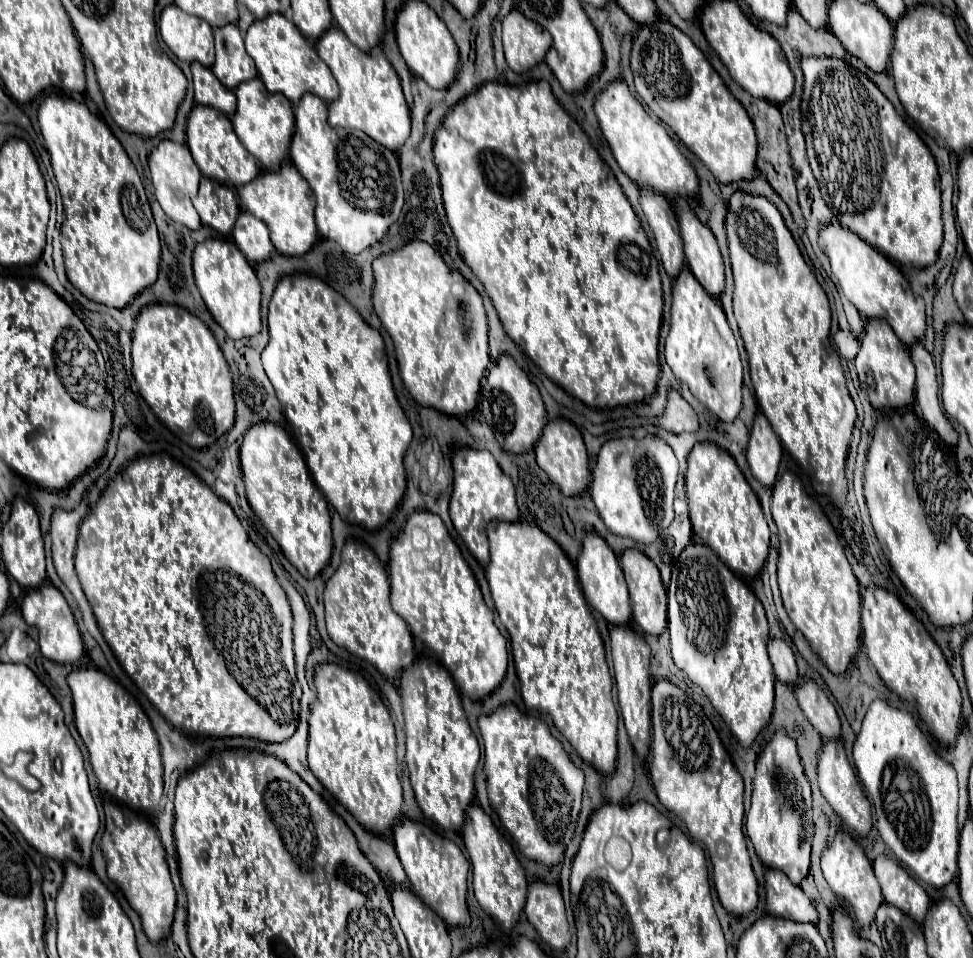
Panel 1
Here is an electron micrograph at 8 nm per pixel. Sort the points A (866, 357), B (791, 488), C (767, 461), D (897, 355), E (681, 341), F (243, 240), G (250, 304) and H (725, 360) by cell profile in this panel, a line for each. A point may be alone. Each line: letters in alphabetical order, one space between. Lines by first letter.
A D
B
C
E H
F
G

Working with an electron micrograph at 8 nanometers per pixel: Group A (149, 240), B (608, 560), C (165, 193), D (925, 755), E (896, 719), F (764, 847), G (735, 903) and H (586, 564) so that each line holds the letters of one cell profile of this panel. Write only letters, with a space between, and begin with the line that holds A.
A
B H
C
D E
F
G

